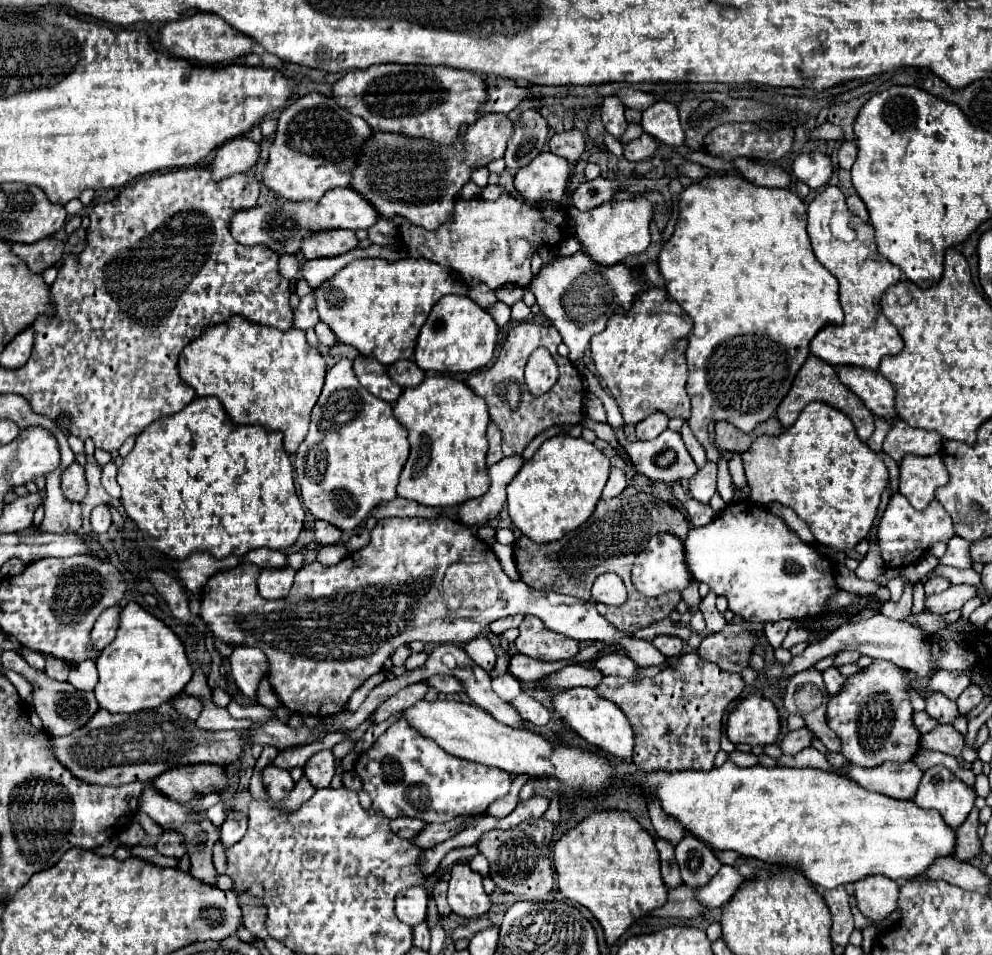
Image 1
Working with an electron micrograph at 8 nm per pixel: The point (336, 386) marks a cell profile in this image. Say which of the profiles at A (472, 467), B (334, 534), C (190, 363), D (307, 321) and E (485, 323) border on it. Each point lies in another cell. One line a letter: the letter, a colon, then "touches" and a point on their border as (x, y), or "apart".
A: touches (409, 442)
B: touches (331, 524)
C: touches (311, 411)
D: apart
E: apart

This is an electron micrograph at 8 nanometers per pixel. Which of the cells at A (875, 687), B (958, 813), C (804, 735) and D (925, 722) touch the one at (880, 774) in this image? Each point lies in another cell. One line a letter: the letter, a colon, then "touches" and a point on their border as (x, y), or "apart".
A: touches (880, 764)
B: touches (917, 785)
C: apart
D: apart

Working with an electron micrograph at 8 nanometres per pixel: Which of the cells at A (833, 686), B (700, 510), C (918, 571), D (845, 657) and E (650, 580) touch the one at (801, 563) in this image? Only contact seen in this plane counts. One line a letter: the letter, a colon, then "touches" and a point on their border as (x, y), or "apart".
A: apart
B: touches (707, 523)
C: apart
D: apart
E: touches (687, 563)

